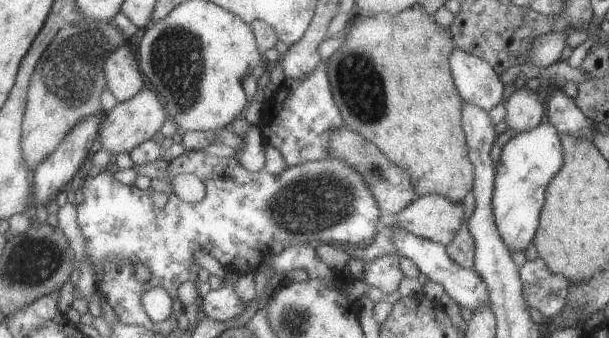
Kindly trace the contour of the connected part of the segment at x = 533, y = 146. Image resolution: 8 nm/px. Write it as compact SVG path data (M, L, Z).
M548 121L532 130L517 134L501 147L503 152L499 160L500 167L496 170L492 197L494 220L508 250L525 251L531 242L534 243L545 202L545 192L549 182L563 167L564 149L560 135Z

